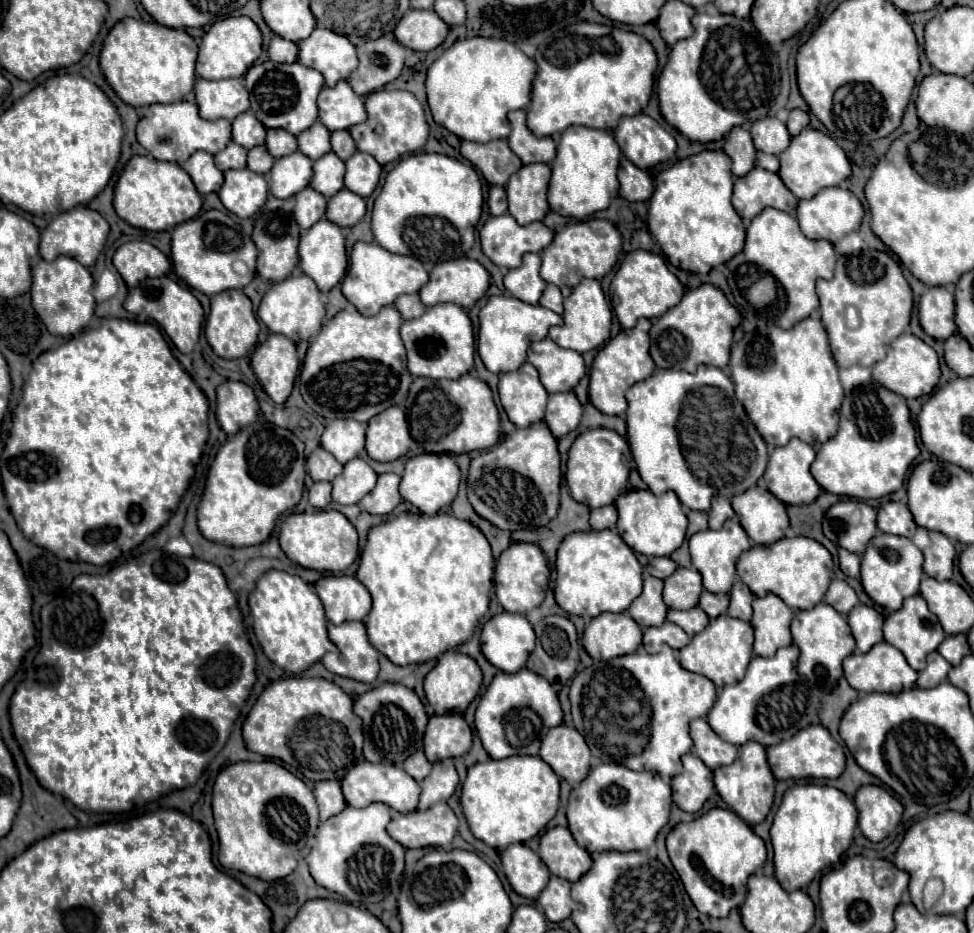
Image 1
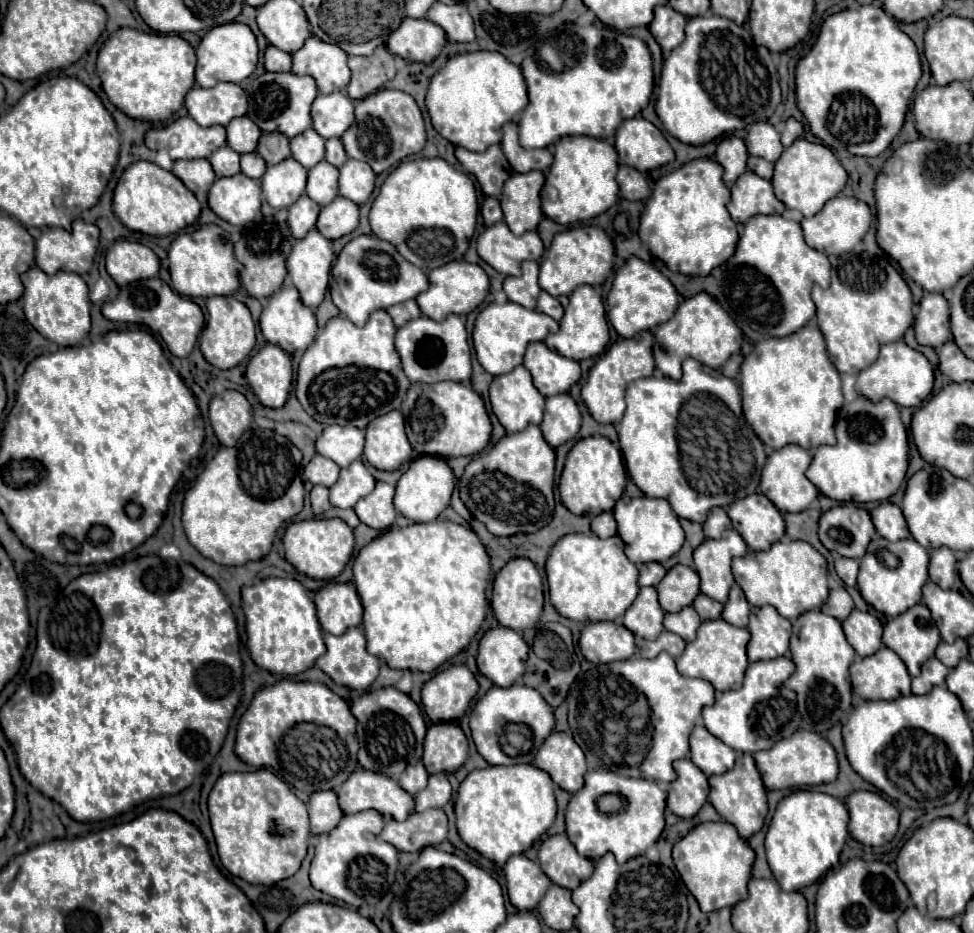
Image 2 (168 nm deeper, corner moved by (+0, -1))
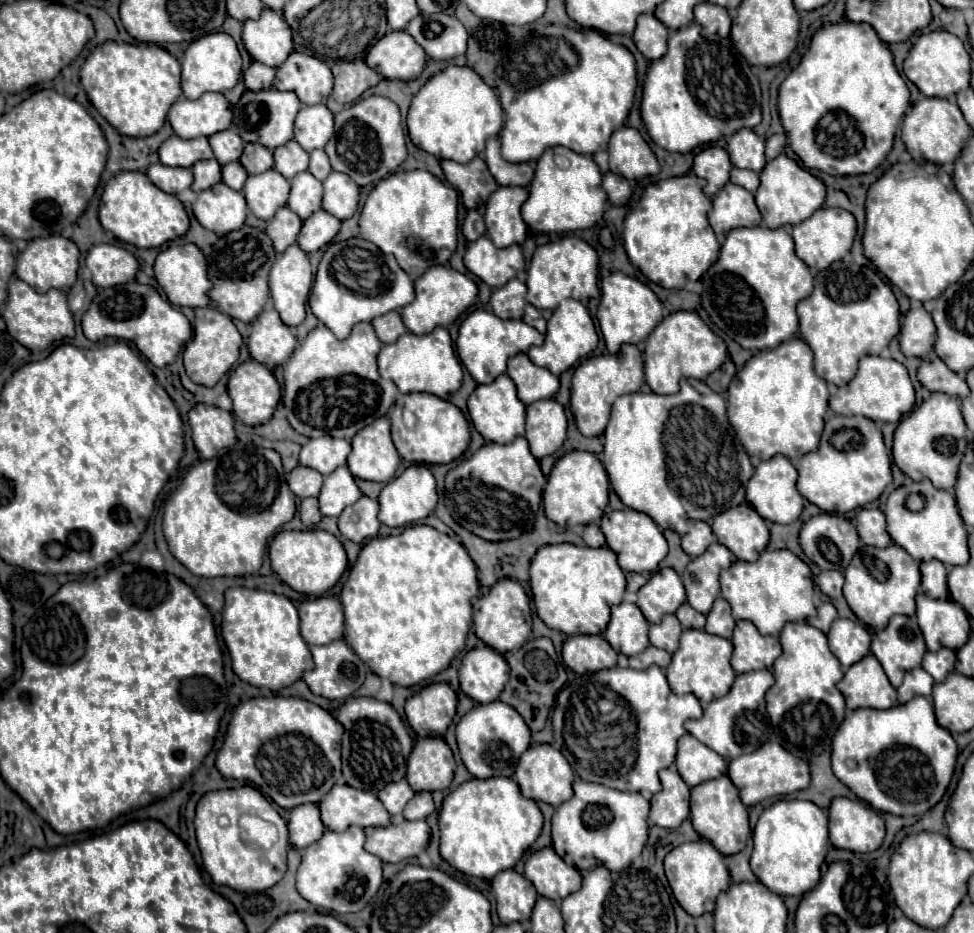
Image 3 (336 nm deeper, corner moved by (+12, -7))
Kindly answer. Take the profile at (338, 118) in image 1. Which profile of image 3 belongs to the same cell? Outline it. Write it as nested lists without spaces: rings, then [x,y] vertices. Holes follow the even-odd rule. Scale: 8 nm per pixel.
[[[325,104],[303,106],[295,118],[295,140],[307,150],[323,148],[333,136],[333,112]]]

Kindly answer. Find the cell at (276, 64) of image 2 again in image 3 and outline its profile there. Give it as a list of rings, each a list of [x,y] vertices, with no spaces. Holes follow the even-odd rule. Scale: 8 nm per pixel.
[[[251,62],[251,66],[245,70],[243,74],[245,86],[249,90],[263,90],[263,88],[271,88],[273,80],[275,80],[275,68],[265,66],[261,62]]]

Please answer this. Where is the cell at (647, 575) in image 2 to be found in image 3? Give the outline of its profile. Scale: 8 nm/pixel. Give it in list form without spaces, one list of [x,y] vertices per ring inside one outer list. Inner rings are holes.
[[[627,572],[625,576],[627,576],[627,592],[631,592],[631,594],[635,594],[647,582],[647,576],[637,574],[637,572]]]

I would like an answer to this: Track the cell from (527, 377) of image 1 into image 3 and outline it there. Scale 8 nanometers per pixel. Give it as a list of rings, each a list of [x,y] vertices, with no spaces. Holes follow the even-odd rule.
[[[501,374],[491,384],[477,386],[473,394],[469,396],[467,406],[469,406],[469,414],[471,414],[475,428],[487,442],[507,444],[515,436],[523,436],[525,432],[525,404],[519,400],[515,382],[507,374]]]

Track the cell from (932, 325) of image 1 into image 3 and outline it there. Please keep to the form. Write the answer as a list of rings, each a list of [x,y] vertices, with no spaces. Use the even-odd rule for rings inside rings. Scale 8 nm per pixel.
[[[923,306],[911,308],[903,316],[903,324],[901,324],[901,332],[899,332],[899,344],[901,344],[901,352],[905,356],[923,358],[933,350],[935,324],[931,320],[931,314]]]

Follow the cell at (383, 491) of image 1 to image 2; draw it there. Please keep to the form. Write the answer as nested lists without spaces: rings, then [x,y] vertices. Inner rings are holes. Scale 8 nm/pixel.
[[[377,482],[375,490],[355,504],[355,512],[359,520],[371,528],[389,530],[397,516],[397,510],[393,508],[393,494],[395,494],[395,486]]]

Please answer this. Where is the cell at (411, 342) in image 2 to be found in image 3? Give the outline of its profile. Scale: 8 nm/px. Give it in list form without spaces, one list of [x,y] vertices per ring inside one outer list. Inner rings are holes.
[[[437,326],[433,332],[417,336],[413,332],[403,334],[393,344],[383,344],[379,352],[379,374],[397,384],[399,392],[429,392],[439,398],[449,398],[459,386],[463,378],[461,364],[455,356],[451,336],[445,328]]]

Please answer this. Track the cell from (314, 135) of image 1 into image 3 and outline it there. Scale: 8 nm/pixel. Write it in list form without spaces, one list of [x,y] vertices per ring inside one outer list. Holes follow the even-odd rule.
[[[289,140],[287,144],[273,150],[275,156],[275,170],[281,172],[285,178],[293,178],[299,172],[305,172],[309,166],[309,154],[301,148],[297,140]]]

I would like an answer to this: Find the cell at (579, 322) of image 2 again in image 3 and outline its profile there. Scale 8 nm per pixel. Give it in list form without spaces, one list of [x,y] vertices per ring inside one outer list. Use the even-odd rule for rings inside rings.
[[[563,300],[555,310],[553,316],[547,322],[547,334],[545,334],[545,342],[541,346],[533,346],[527,356],[531,358],[533,364],[547,368],[551,372],[555,372],[557,376],[565,370],[569,370],[571,366],[575,366],[581,358],[585,358],[589,352],[593,352],[597,348],[597,332],[595,332],[595,324],[587,312],[587,308],[579,302],[579,300]]]

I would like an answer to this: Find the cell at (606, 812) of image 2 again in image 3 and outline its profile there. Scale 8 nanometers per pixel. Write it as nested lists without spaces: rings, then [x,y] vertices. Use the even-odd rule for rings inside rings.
[[[577,780],[573,784],[573,798],[563,802],[553,814],[553,848],[559,856],[579,870],[605,866],[609,870],[623,870],[637,858],[647,842],[647,814],[649,800],[639,792],[621,792],[603,784]]]

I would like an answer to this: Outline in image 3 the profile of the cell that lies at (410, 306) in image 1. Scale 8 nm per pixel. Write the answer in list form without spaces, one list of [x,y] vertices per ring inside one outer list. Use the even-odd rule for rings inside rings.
[[[397,310],[387,312],[383,316],[377,316],[371,324],[373,324],[379,340],[385,342],[385,344],[395,342],[399,336],[403,336],[403,332],[407,332],[407,326],[403,324],[403,318]]]

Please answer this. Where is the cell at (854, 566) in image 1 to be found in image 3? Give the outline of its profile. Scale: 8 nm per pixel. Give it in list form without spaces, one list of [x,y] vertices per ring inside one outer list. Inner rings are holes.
[[[825,570],[817,576],[817,586],[829,598],[841,598],[843,582],[845,582],[845,578],[843,578],[843,572],[839,572],[839,570]]]

